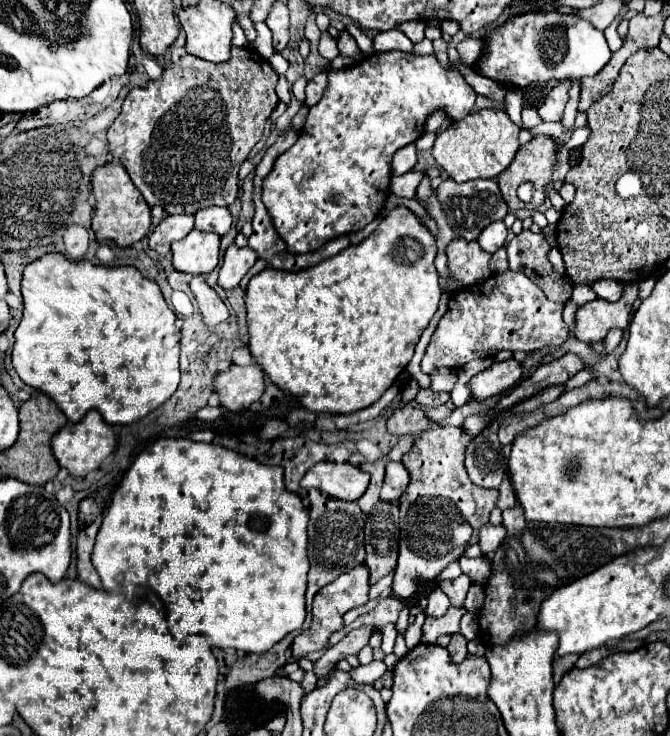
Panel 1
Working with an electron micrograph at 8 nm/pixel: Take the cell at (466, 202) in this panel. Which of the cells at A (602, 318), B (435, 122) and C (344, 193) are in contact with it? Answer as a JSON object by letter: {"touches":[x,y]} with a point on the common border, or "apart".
{"A":"apart","B":"apart","C":"apart"}

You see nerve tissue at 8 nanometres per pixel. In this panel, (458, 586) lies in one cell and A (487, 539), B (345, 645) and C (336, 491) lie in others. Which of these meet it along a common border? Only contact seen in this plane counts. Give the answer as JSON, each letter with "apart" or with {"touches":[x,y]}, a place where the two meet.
{"A":"apart","B":"apart","C":"apart"}

